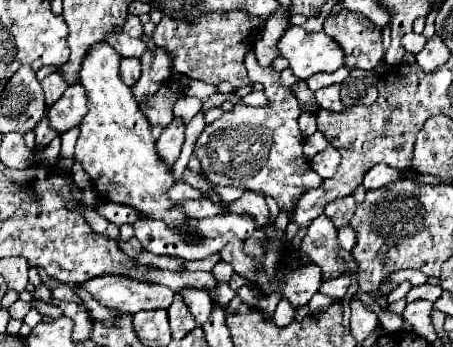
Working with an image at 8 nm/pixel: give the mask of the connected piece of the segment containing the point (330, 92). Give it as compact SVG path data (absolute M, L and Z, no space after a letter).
M329 85L329 87L323 87L315 93L315 99L317 99L317 105L323 107L323 109L329 109L329 111L343 111L345 105L341 103L339 99L339 85Z

